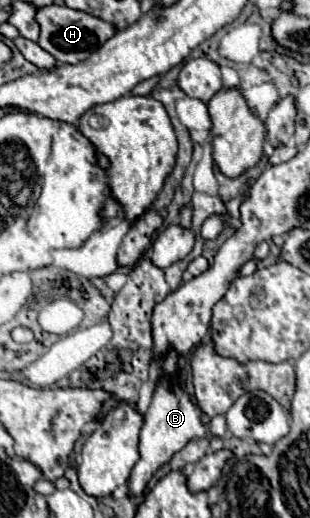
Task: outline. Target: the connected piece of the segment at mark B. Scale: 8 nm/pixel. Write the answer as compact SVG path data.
M173 351L163 359L161 369L163 369L163 377L159 379L159 383L155 387L153 401L149 405L149 411L145 415L145 423L143 423L141 433L139 433L139 455L141 455L141 459L135 463L131 477L129 477L129 483L127 483L129 485L129 497L143 495L147 483L151 481L151 477L155 475L155 471L161 465L169 463L171 457L177 451L181 451L193 437L205 437L207 435L205 425L201 423L201 409L189 401L189 395L183 389L169 385L171 373L177 371L177 355Z

